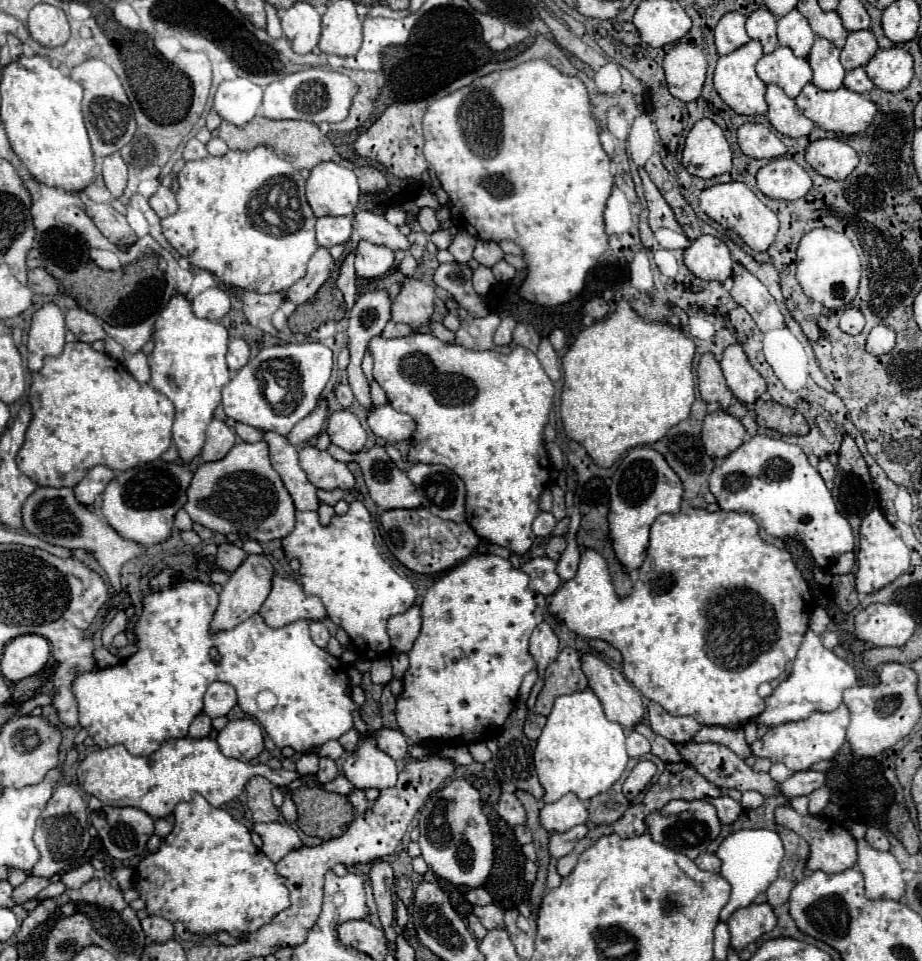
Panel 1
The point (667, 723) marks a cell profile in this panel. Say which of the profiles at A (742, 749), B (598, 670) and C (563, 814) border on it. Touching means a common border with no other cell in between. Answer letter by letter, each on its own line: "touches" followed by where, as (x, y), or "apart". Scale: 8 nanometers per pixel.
A: touches (696, 731)
B: touches (645, 710)
C: apart

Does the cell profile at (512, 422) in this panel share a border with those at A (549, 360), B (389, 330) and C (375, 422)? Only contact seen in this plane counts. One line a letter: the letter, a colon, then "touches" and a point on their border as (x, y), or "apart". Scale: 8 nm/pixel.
A: touches (542, 367)
B: touches (395, 337)
C: touches (405, 413)

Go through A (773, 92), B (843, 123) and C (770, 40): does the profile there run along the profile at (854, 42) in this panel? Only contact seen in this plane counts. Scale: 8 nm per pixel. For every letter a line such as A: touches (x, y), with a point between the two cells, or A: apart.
A: apart
B: apart
C: apart

